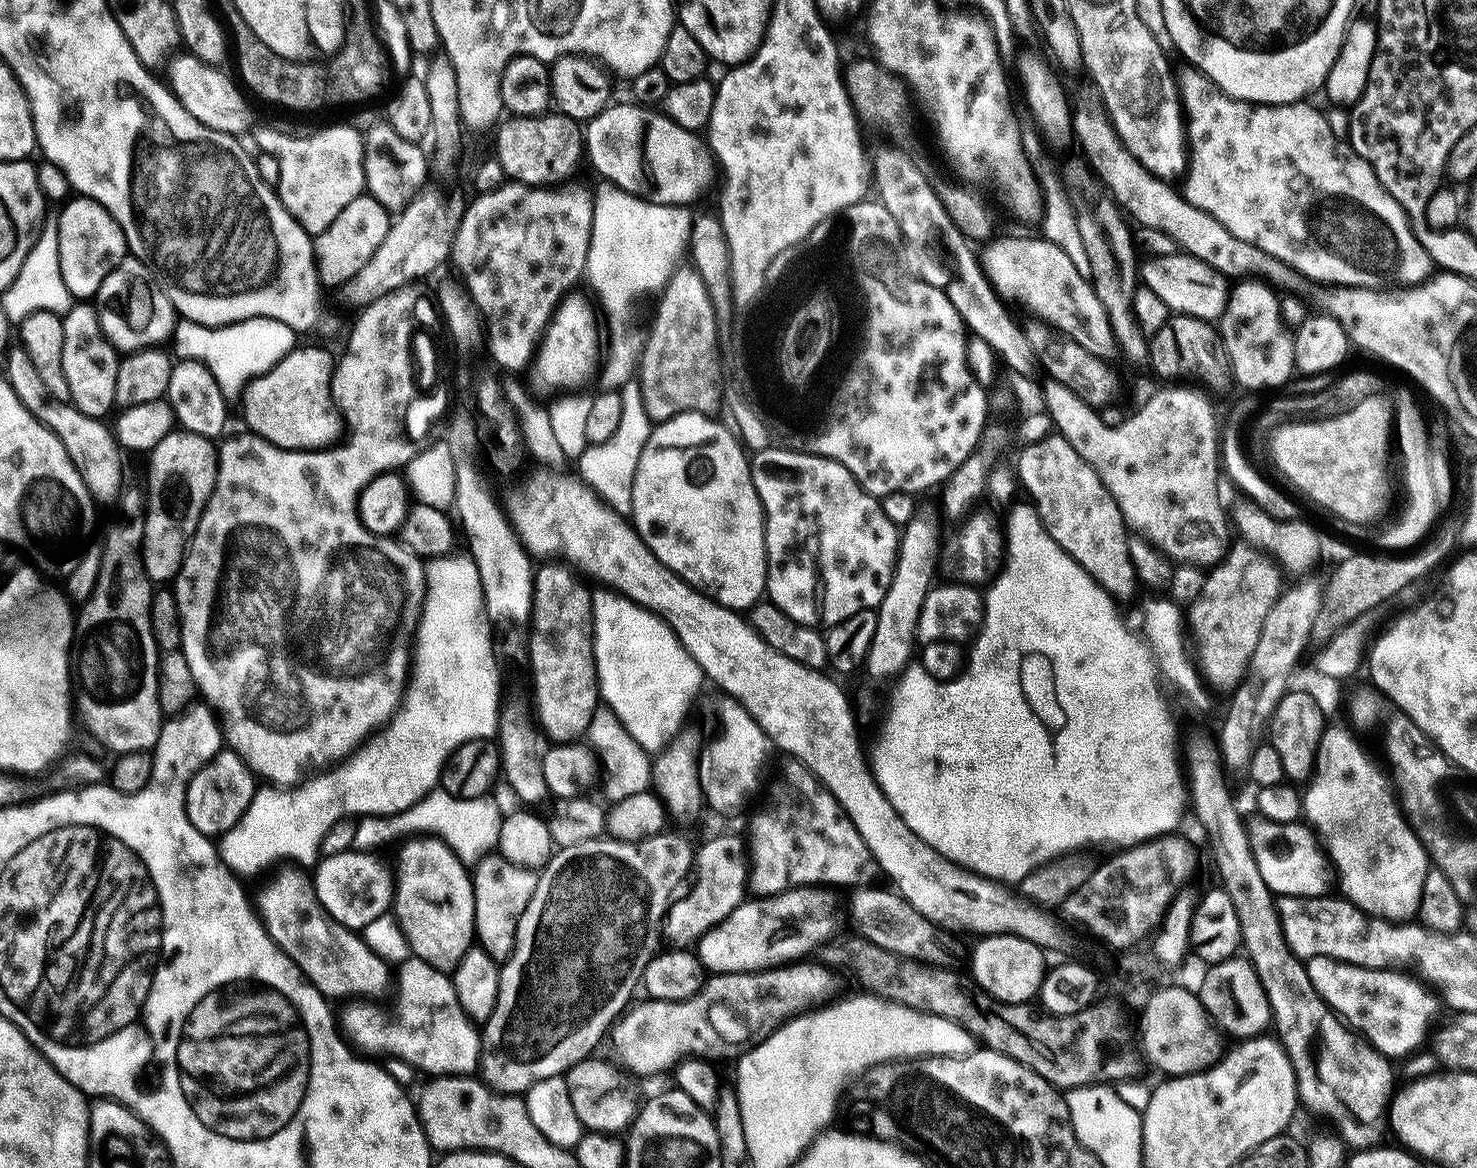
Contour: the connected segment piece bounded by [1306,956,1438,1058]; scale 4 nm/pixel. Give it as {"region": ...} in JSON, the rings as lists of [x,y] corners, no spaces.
{"region":[[[1325,956],[1310,958],[1306,967],[1317,994],[1349,1028],[1359,1032],[1383,1056],[1395,1058],[1419,1046],[1438,1005],[1437,997],[1419,979],[1400,970],[1363,968]]]}

